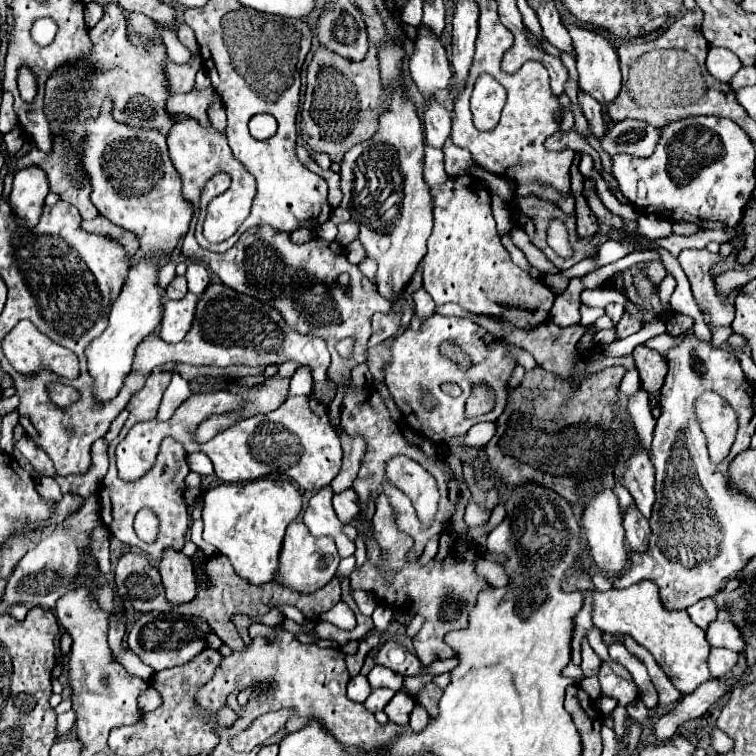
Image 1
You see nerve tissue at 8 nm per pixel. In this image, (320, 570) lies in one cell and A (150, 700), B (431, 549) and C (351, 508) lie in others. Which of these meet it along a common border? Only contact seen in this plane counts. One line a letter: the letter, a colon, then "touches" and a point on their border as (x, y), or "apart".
A: apart
B: apart
C: apart

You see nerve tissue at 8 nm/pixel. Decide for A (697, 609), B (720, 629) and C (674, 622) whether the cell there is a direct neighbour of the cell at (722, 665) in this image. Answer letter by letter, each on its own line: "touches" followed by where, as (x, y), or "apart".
A: apart
B: touches (725, 648)
C: touches (707, 663)

